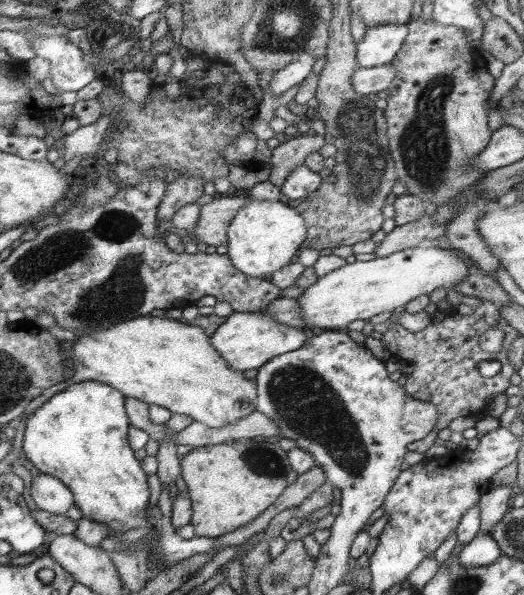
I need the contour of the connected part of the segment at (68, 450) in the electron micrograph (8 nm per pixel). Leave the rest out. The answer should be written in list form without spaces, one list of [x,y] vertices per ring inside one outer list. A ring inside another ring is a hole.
[[[86,381],[71,383],[67,389],[50,397],[46,403],[40,405],[26,419],[24,425],[24,453],[40,473],[52,474],[60,478],[75,496],[75,505],[82,511],[83,517],[97,523],[109,526],[109,536],[120,536],[116,550],[122,552],[136,548],[136,544],[148,541],[149,568],[156,574],[168,570],[168,565],[158,561],[156,548],[159,547],[159,531],[156,526],[146,520],[146,508],[150,502],[150,487],[147,483],[147,474],[142,470],[141,461],[134,457],[133,447],[130,445],[130,415],[126,409],[126,395],[115,386],[105,385],[103,382]]]

